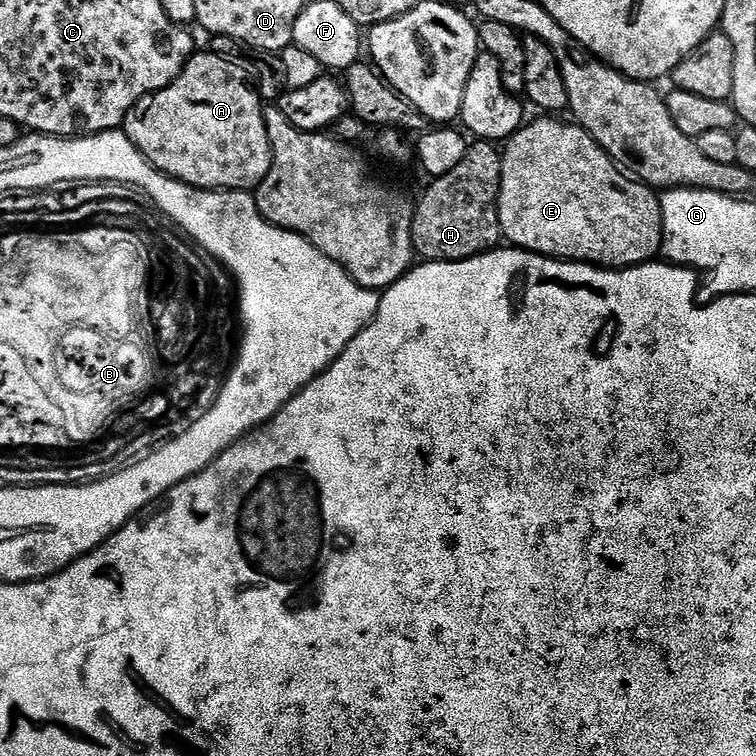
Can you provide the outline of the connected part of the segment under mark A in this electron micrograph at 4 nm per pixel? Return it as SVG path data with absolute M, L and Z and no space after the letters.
M211 50L197 51L174 82L150 96L144 96L129 110L122 131L159 172L191 188L255 190L272 165L272 143L266 130L264 109L260 93L250 83L248 75L234 66L234 62Z

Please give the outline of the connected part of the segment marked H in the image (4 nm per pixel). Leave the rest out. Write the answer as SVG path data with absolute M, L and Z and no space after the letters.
M472 142L469 143L466 150L466 158L462 158L462 162L458 162L458 166L454 166L454 170L450 170L450 174L442 174L435 177L431 181L432 184L417 199L414 204L412 213L412 246L415 255L424 262L439 262L441 260L469 260L471 256L480 256L483 252L493 251L501 243L502 233L500 230L500 211L498 210L498 202L500 201L500 179L502 178L502 152L495 143L492 142Z

